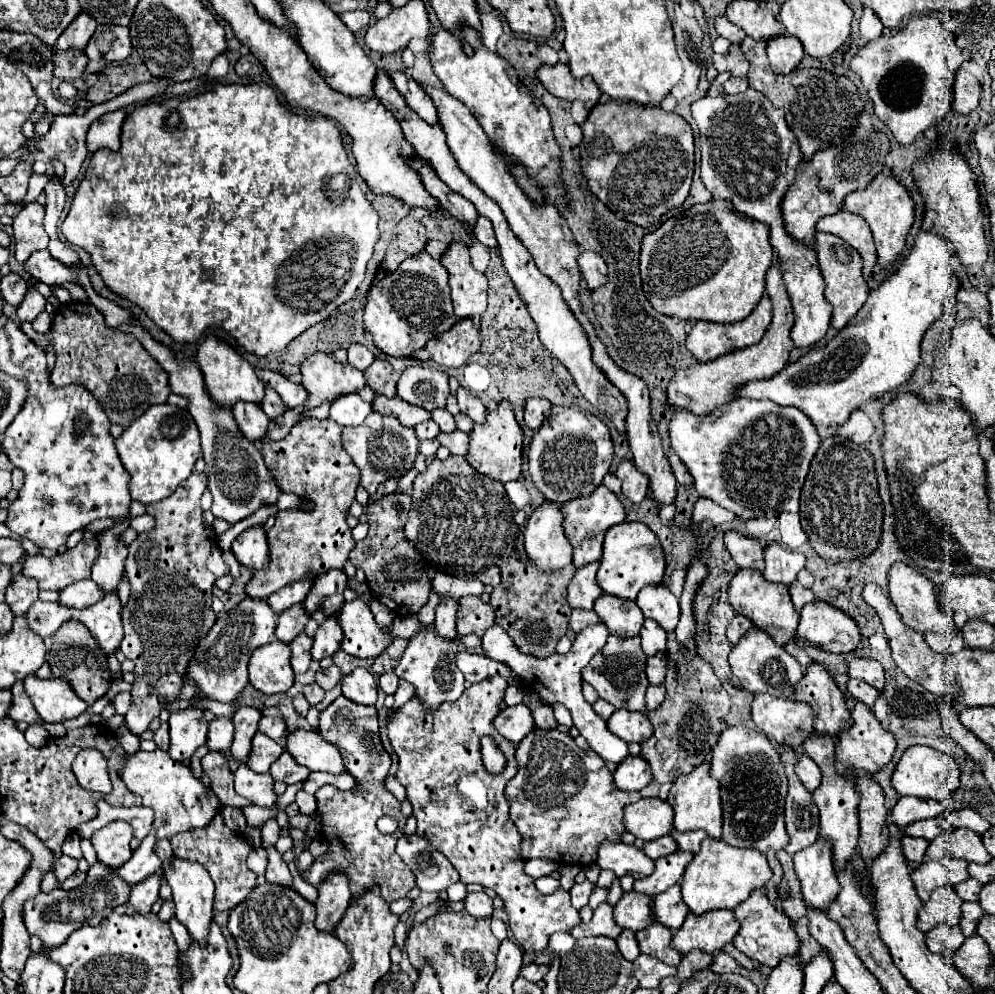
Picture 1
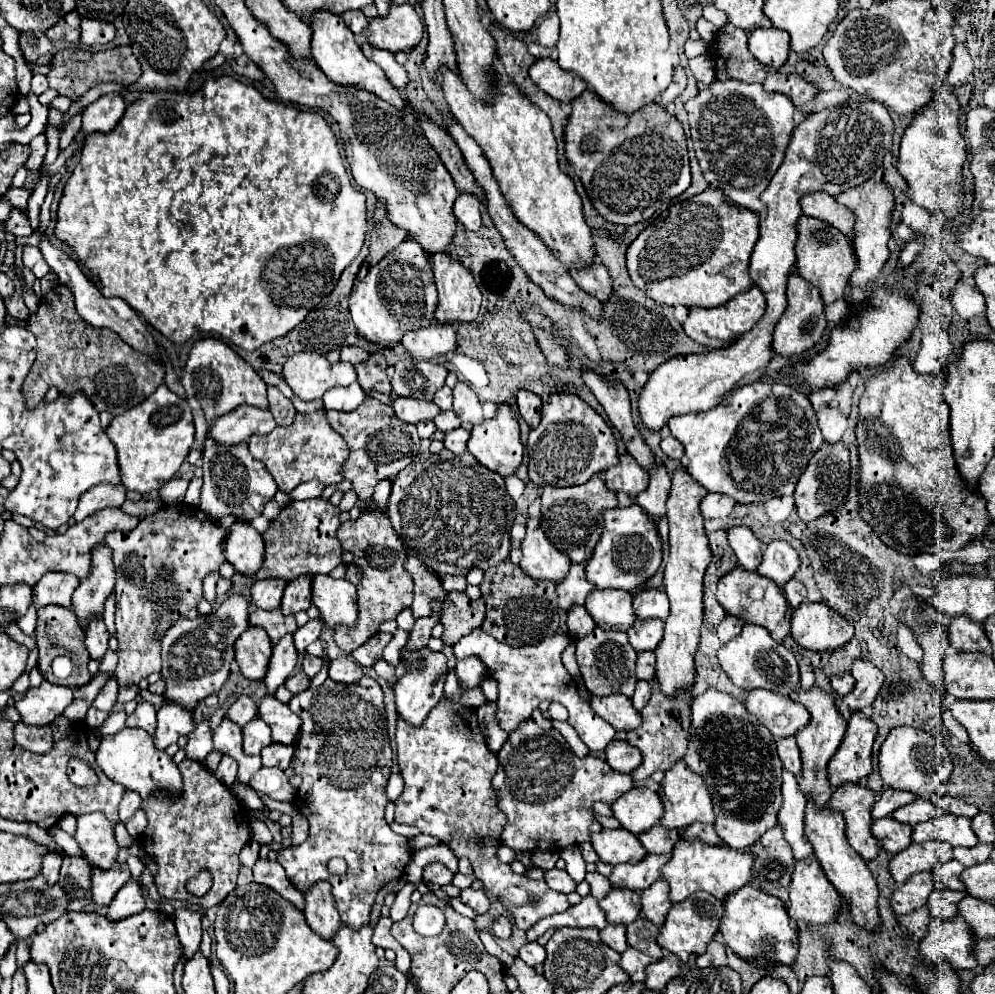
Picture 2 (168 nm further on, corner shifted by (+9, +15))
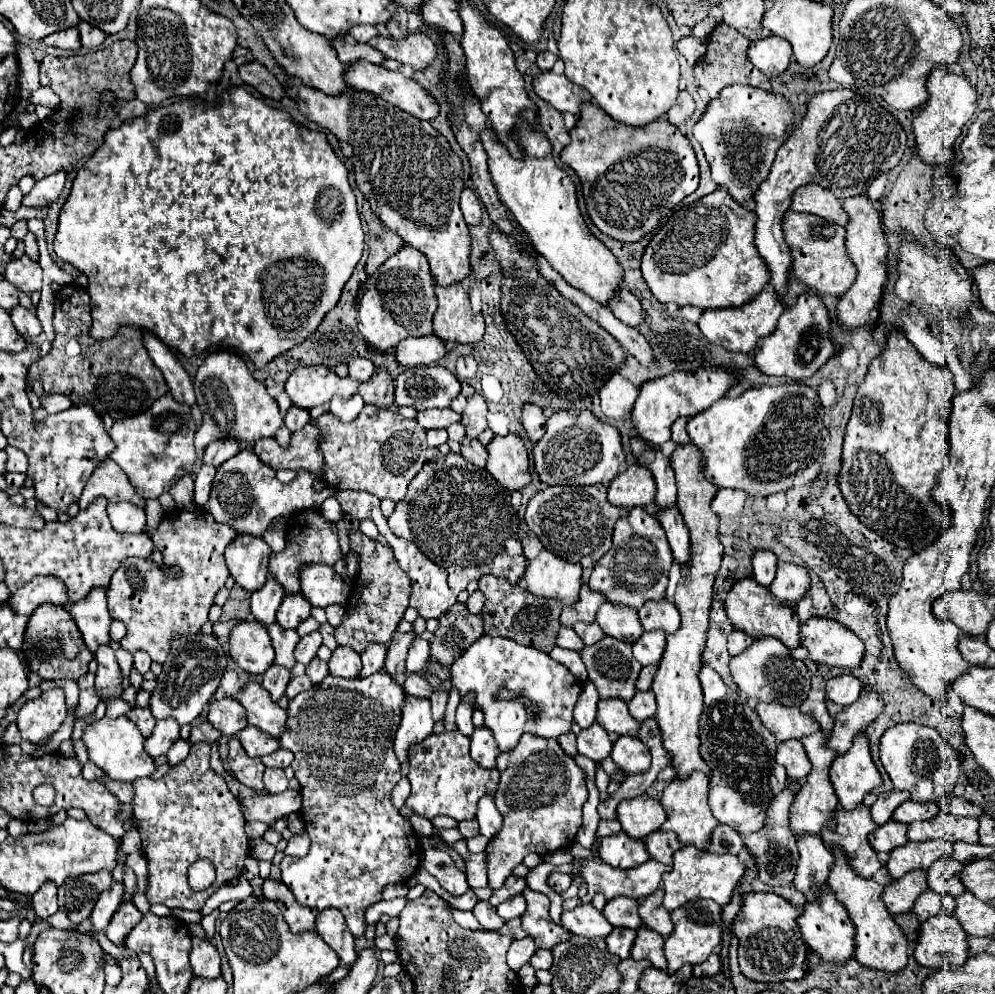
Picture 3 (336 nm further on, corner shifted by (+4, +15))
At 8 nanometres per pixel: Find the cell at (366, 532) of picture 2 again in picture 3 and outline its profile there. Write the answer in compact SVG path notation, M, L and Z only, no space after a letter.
M349 531L349 541L351 551L361 559L361 571L353 581L347 613L343 617L343 623L335 629L335 639L339 645L351 647L355 653L363 653L365 647L373 641L389 645L405 609L409 607L411 581L407 581L407 573L399 569L393 549L389 549L387 543L371 539L361 531Z

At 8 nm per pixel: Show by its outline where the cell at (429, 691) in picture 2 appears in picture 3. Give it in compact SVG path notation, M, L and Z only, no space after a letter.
M405 695L401 709L401 723L395 735L395 753L399 761L407 759L407 751L413 743L423 741L433 733L431 701L425 697Z

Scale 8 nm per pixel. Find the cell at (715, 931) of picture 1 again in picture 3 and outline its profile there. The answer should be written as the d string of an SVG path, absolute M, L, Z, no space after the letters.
M695 899L695 901L689 901L687 905L671 911L671 921L673 921L675 929L665 939L665 957L669 963L667 965L669 973L675 973L685 963L691 963L691 965L703 963L721 945L721 937L723 937L721 913L723 913L723 907L711 899Z

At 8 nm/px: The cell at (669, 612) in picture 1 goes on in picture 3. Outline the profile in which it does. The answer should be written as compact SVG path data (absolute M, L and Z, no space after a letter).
M667 599L645 601L643 607L639 609L639 619L645 631L663 629L665 633L673 633L679 627L679 611Z

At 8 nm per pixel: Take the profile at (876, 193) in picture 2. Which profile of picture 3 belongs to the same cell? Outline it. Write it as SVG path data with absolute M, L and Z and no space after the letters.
M867 193L847 197L845 203L843 203L843 209L849 213L849 223L845 225L845 229L847 229L845 245L847 245L851 261L857 267L857 279L851 285L851 289L839 299L837 313L839 313L839 321L845 329L855 329L855 327L861 327L861 325L869 323L869 319L871 319L869 313L881 299L883 283L887 279L887 251L889 251L889 245L887 245L887 237L883 233L881 211L867 197Z

